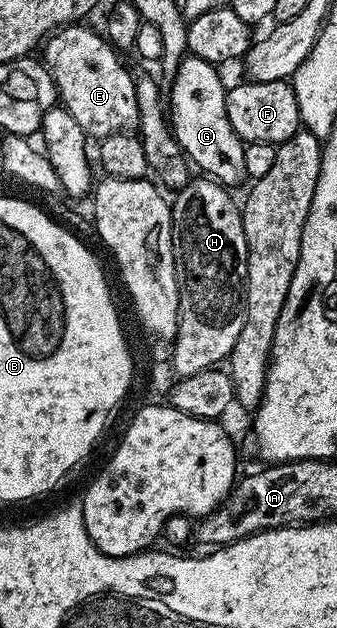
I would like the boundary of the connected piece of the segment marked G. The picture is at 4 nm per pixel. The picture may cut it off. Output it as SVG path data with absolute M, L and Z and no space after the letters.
M186 56L167 90L167 114L177 143L190 163L196 169L198 166L202 175L220 182L226 188L234 188L247 178L243 164L246 143L241 141L235 128L231 128L231 120L227 120L227 86L221 83L217 70L218 67L212 62Z

